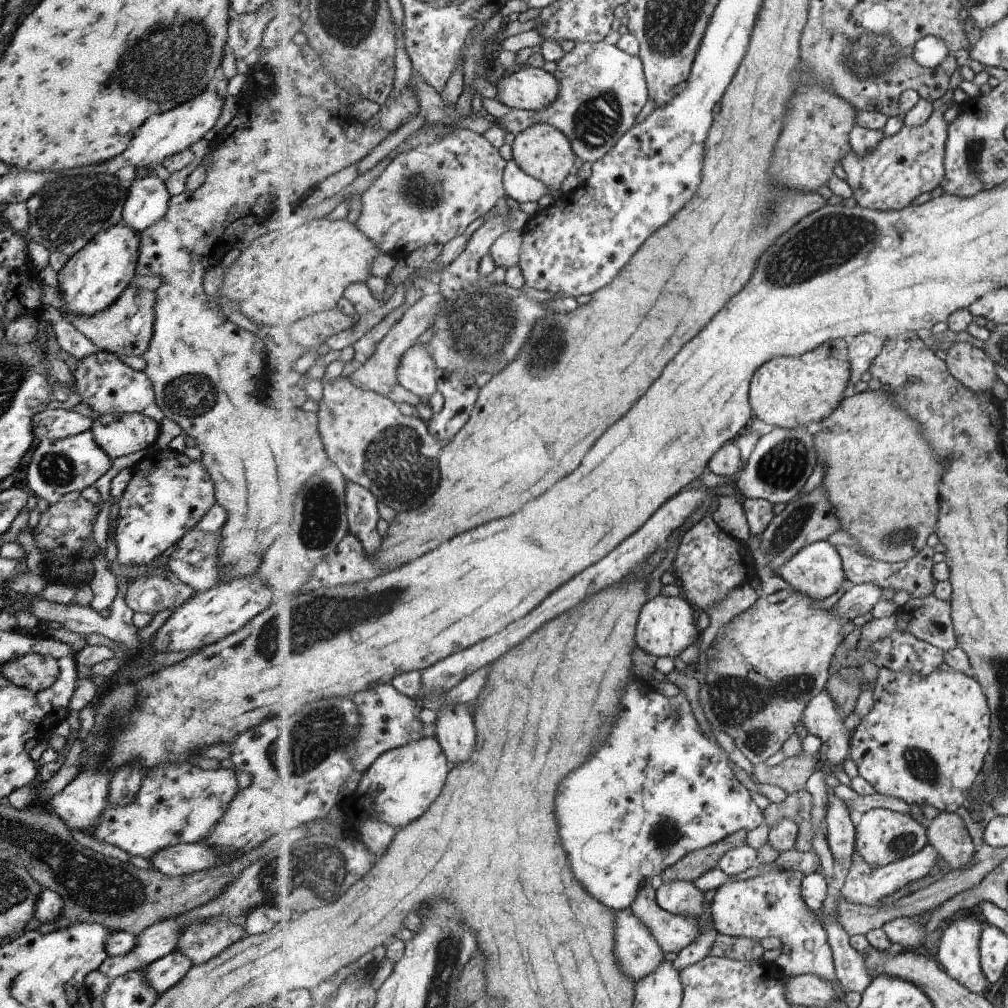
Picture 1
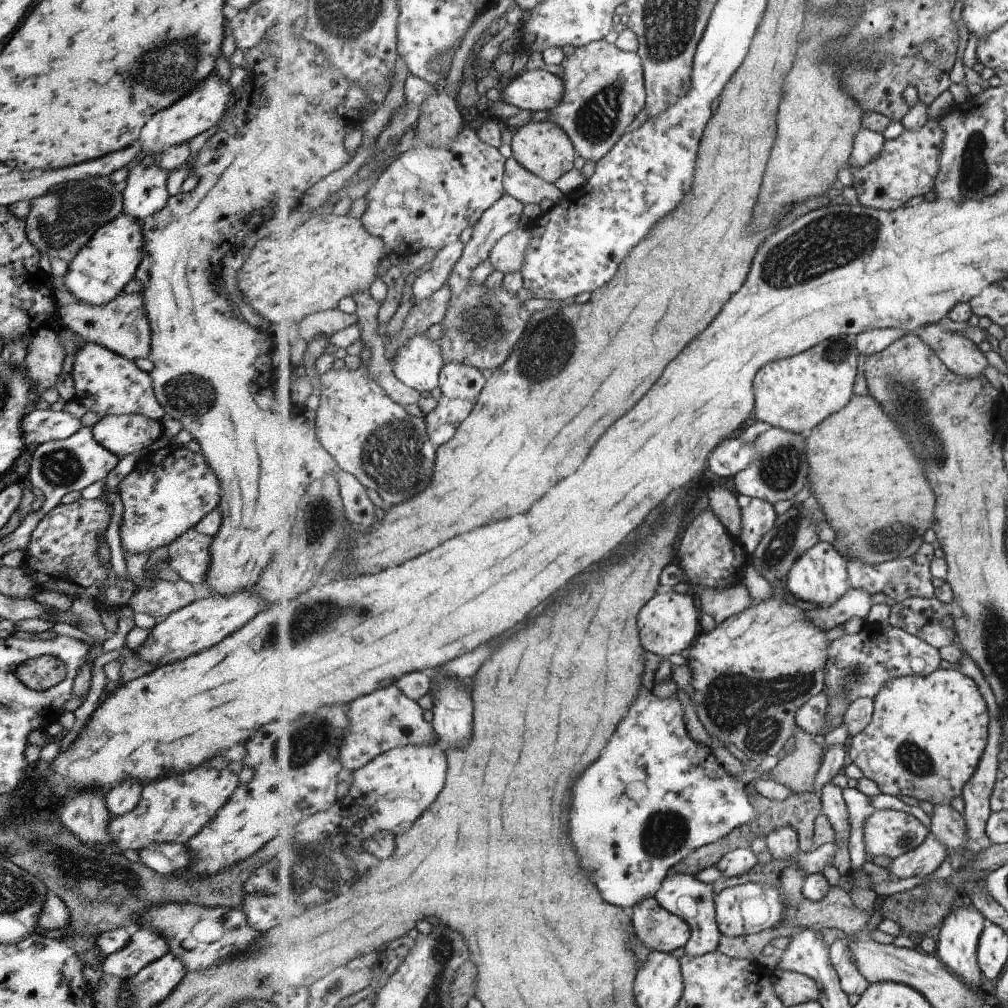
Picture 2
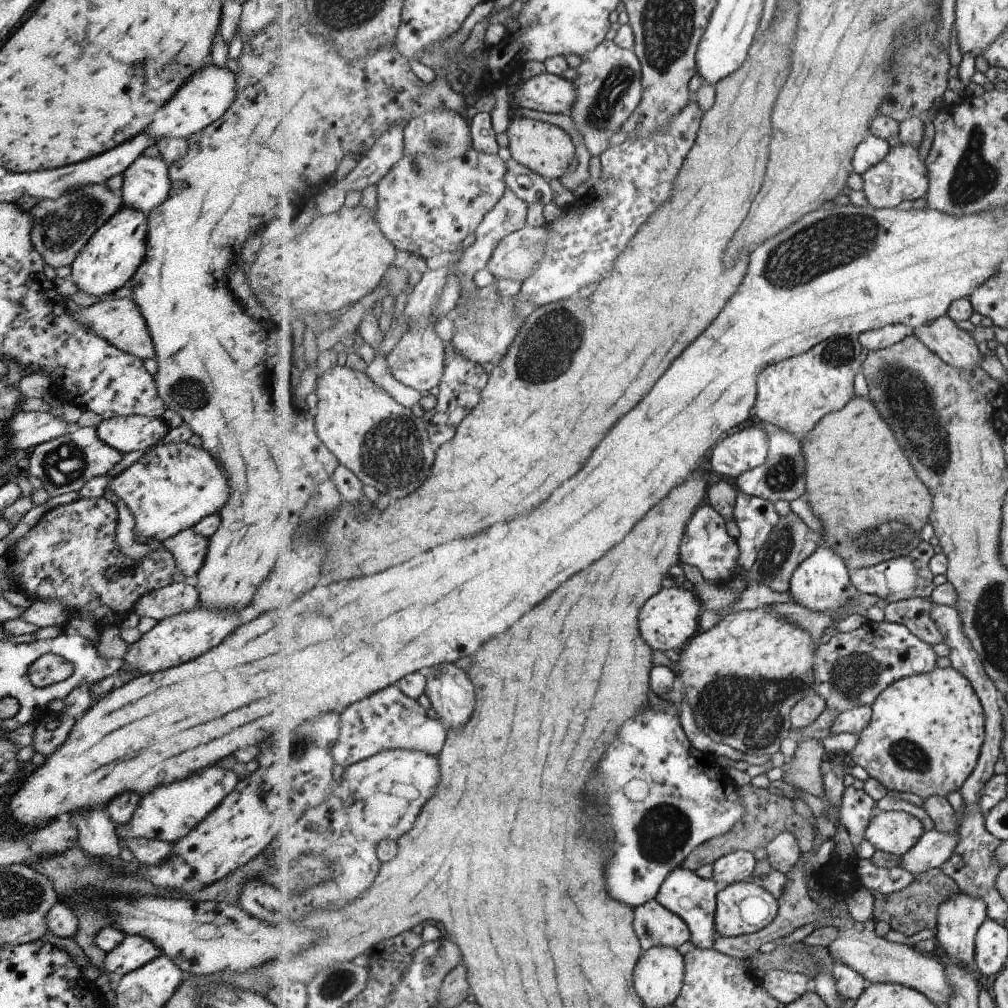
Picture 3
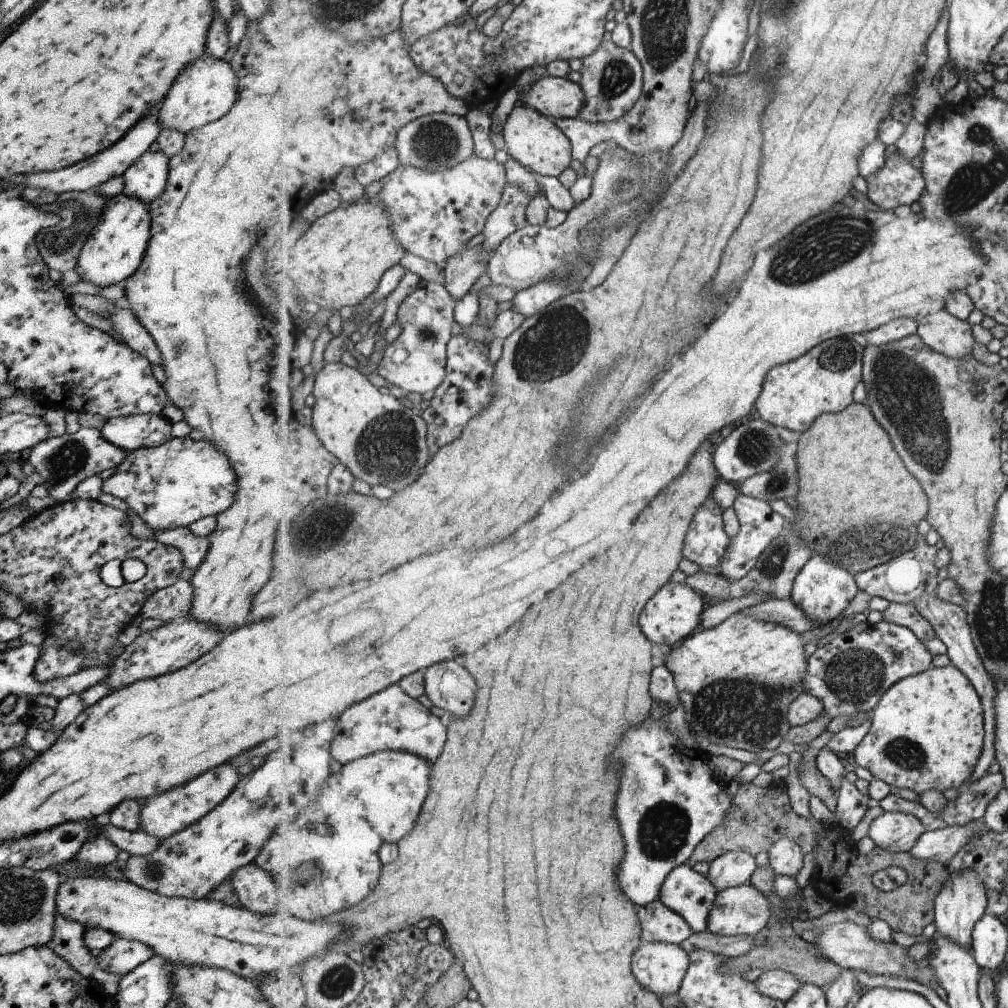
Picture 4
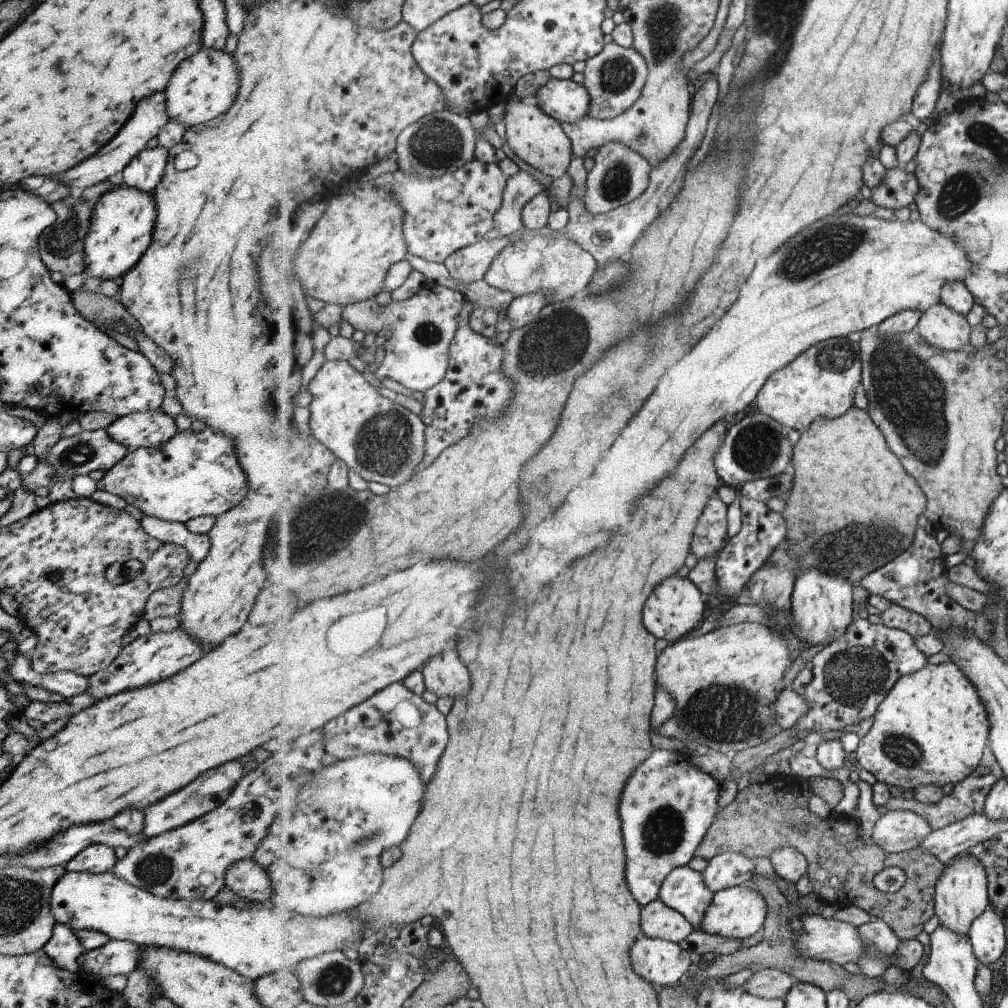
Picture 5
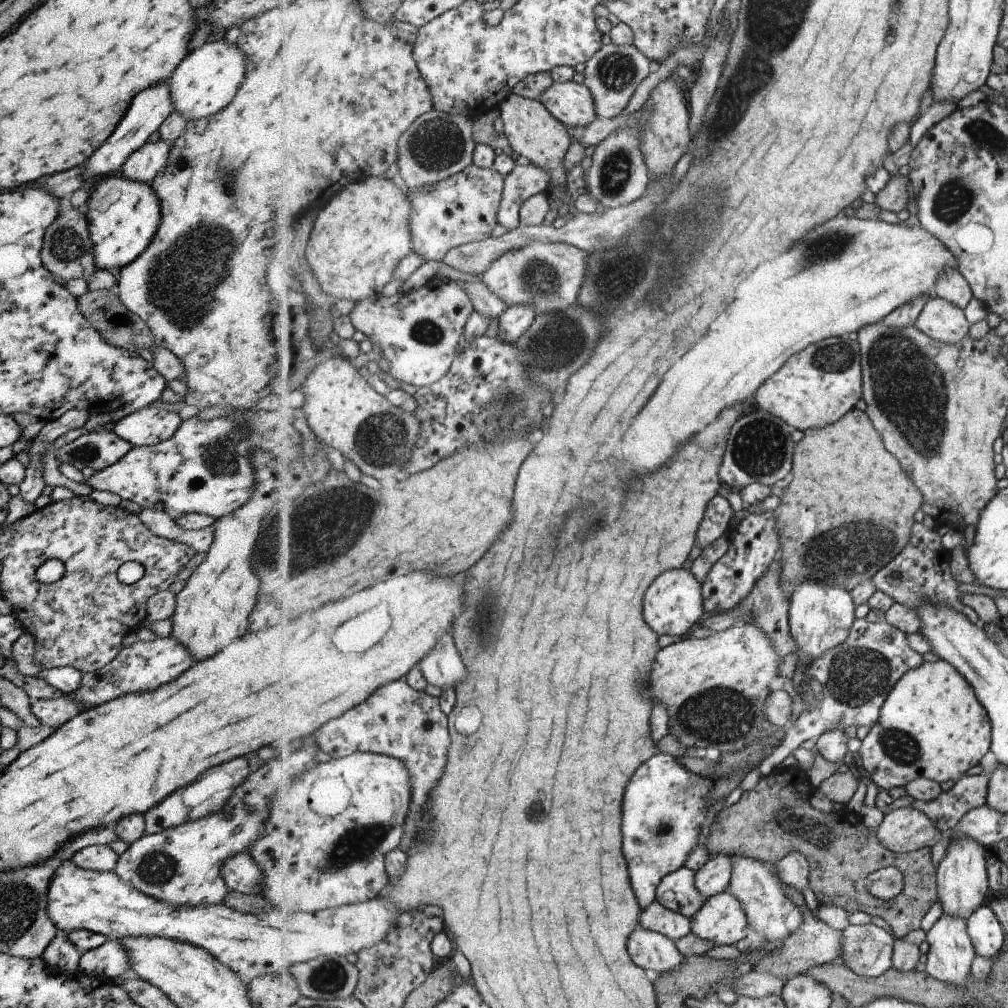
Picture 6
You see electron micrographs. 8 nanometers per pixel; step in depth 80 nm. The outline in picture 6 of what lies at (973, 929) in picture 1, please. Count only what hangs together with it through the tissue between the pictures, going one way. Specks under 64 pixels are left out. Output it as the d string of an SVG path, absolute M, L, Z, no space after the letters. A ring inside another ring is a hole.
M953 836L944 859L938 866L938 897L943 913L967 919L992 898L986 846L973 837Z

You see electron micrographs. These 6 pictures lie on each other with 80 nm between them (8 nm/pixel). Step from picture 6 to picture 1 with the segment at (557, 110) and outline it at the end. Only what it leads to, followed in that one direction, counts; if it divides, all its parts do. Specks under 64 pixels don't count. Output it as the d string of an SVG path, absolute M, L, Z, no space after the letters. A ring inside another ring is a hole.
M524 65L513 68L507 76L499 79L496 85L500 92L499 104L504 104L512 109L529 109L540 111L546 109L551 103L555 102L560 91L558 78L554 73L549 73L543 68Z

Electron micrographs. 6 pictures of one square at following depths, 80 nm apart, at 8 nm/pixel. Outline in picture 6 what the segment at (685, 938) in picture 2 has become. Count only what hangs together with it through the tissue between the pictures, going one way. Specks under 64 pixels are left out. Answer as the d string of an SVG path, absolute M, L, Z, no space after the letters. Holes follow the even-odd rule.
M659 901L642 912L640 924L646 929L666 934L673 940L686 937L692 932L692 918L663 906Z

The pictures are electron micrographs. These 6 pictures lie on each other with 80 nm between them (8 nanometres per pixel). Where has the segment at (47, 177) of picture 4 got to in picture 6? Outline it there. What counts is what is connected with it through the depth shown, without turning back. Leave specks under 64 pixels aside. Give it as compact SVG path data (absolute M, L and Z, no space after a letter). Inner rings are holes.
M167 80L140 90L131 98L130 105L119 119L118 124L115 125L113 132L103 144L99 145L99 148L95 149L95 154L81 164L84 166L82 180L92 176L111 176L113 172L119 171L127 156L139 148L149 138L149 134L158 130L158 126L173 109Z

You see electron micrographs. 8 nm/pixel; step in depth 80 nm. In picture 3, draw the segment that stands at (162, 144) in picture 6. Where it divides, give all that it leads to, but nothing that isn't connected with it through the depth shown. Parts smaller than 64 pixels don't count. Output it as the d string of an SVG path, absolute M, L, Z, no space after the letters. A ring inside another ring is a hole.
M139 155L123 172L121 198L122 204L140 210L144 216L166 199L170 187L168 166L160 157Z

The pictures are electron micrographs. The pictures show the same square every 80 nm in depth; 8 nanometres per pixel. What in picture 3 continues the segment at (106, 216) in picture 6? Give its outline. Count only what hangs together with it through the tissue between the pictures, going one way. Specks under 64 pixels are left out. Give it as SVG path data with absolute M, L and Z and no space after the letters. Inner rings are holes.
M121 205L82 246L75 260L68 266L70 279L86 295L103 299L117 287L127 283L137 270L145 254L147 223L137 209Z

